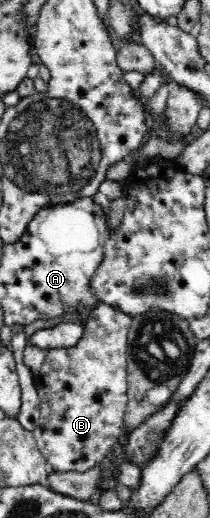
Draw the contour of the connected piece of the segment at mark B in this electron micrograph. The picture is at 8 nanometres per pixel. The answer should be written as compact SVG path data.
M100 303L82 319L83 337L79 343L73 347L49 348L41 367L35 371L33 381L40 397L40 421L32 433L52 472L87 472L98 468L111 447L123 439L128 402L126 351L131 320L132 317L119 306Z

